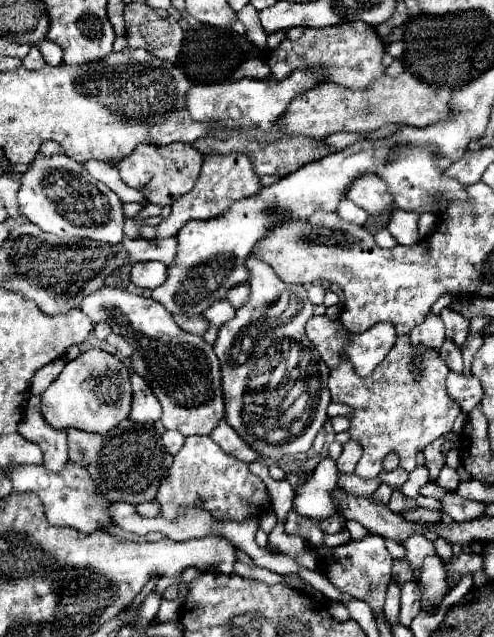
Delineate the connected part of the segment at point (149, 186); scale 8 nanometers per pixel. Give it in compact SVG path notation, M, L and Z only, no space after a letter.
M141 143L129 157L119 163L121 179L143 193L149 203L171 205L181 195L189 193L199 177L203 165L203 155L189 143L169 143L169 145L149 145Z

